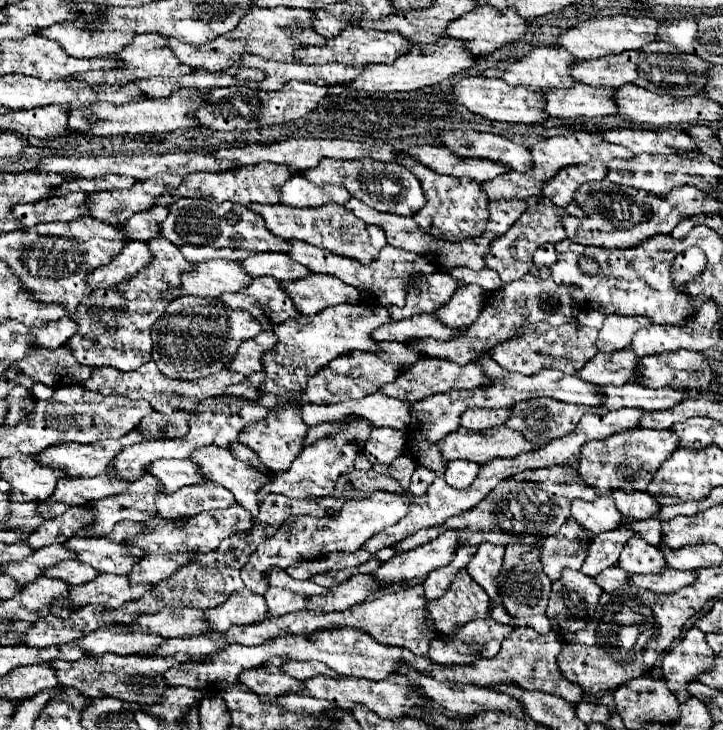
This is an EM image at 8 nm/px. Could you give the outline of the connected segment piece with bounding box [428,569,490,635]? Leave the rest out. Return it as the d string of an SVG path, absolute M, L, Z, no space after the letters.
M462 569L444 597L428 603L428 611L436 629L442 635L452 635L460 625L466 625L472 619L488 617L490 597L480 585L476 585L468 571Z

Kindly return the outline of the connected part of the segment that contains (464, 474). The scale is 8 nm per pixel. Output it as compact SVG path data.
M464 459L450 461L444 471L444 479L454 489L466 489L476 479L478 471L480 471L480 465L476 465L474 461L464 461Z

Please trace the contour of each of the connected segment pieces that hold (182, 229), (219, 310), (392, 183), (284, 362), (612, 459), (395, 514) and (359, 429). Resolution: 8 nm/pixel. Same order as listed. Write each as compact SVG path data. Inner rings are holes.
M180 199L170 207L162 223L162 237L172 241L190 263L208 259L244 259L252 253L288 253L288 241L272 235L264 219L240 203L216 203L208 199Z
M178 297L168 305L168 309L158 317L152 327L152 359L164 377L172 379L200 379L214 371L226 369L228 361L236 355L242 341L256 337L262 331L260 323L252 319L246 311L234 311L220 307L218 299L204 297Z
M322 159L316 169L304 171L304 177L314 185L340 185L350 191L352 197L364 201L368 207L382 211L382 213L396 213L402 217L412 217L424 207L424 191L416 175L404 169L398 163L382 163L374 159Z
M336 305L312 317L300 315L298 319L276 325L274 335L278 337L278 343L264 355L264 373L268 375L268 379L260 389L276 397L282 397L290 391L304 391L308 377L312 377L312 373L318 373L318 369L324 369L324 365L328 365L332 359L352 351L376 353L378 345L372 339L372 331L384 323L392 323L386 307Z
M628 429L604 441L590 441L588 445L584 445L578 473L584 485L594 487L598 495L606 495L612 489L624 489L626 493L646 491L656 469L674 453L676 447L678 447L678 437L674 431Z
M378 491L366 499L346 501L336 517L326 517L326 519L304 517L304 515L296 517L294 523L282 525L274 537L258 545L258 549L250 555L248 563L242 567L242 581L254 593L264 595L268 589L268 581L264 581L264 573L268 573L270 567L278 567L286 571L290 565L298 561L312 561L316 557L322 557L334 551L352 553L360 549L366 539L370 539L372 535L400 521L408 513L410 501L412 501L412 495L394 495L394 493Z
M356 417L356 421L348 421L348 425L344 425L344 429L336 433L336 437L328 437L328 441L316 441L316 445L306 445L304 453L294 459L292 467L286 473L276 473L274 481L260 489L260 499L264 499L268 493L280 493L294 499L332 495L338 477L354 469L354 459L364 449L364 441L368 441L372 429L374 425L368 419Z

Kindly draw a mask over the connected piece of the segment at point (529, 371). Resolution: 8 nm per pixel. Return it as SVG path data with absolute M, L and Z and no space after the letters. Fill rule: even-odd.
M538 323L528 327L528 331L522 337L504 341L492 349L490 357L508 371L516 371L522 375L536 375L542 369L558 369L562 373L574 375L580 371L596 353L596 337L598 331L590 327L582 327L580 323L566 323L564 327L552 327L546 323Z

